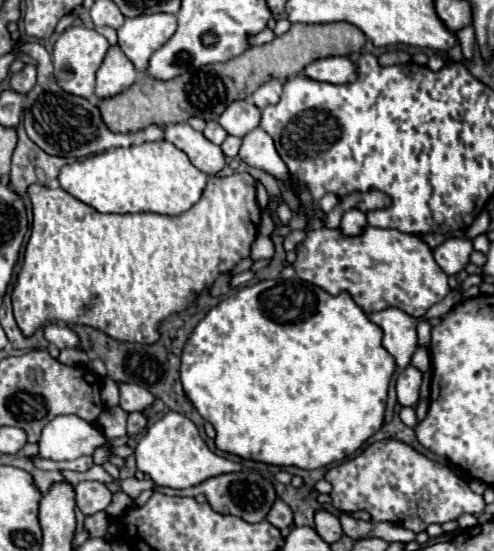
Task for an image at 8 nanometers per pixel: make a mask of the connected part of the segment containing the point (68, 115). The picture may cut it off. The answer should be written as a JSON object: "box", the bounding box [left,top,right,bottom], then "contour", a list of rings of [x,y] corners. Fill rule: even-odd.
{"box":[22,44,162,158],"contour":[[[24,44],[22,50],[28,52],[38,62],[38,84],[28,92],[24,104],[24,128],[28,138],[44,152],[62,158],[86,158],[86,156],[102,154],[116,146],[132,146],[148,140],[162,140],[160,126],[148,126],[136,134],[112,132],[108,124],[104,124],[104,118],[94,102],[80,96],[72,96],[64,92],[60,84],[56,84],[56,78],[52,76],[52,56],[46,48],[28,48],[28,44]]]}

